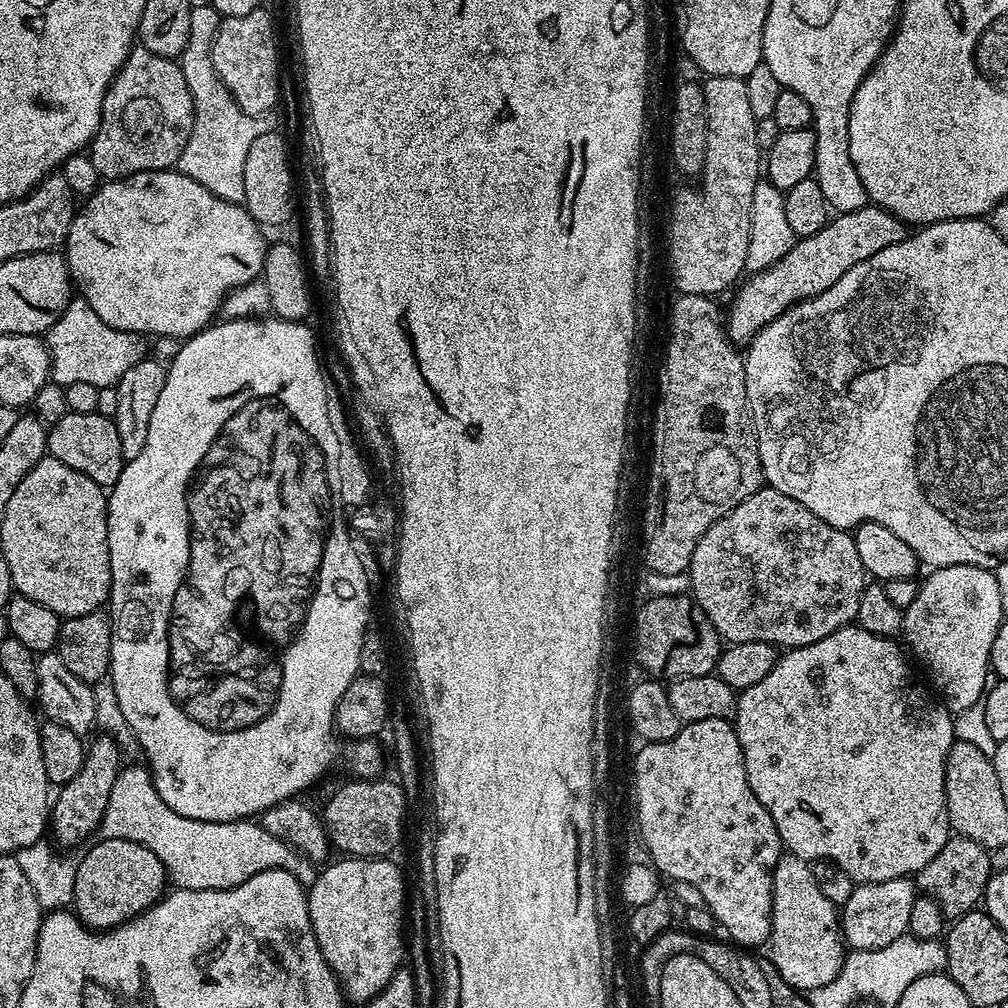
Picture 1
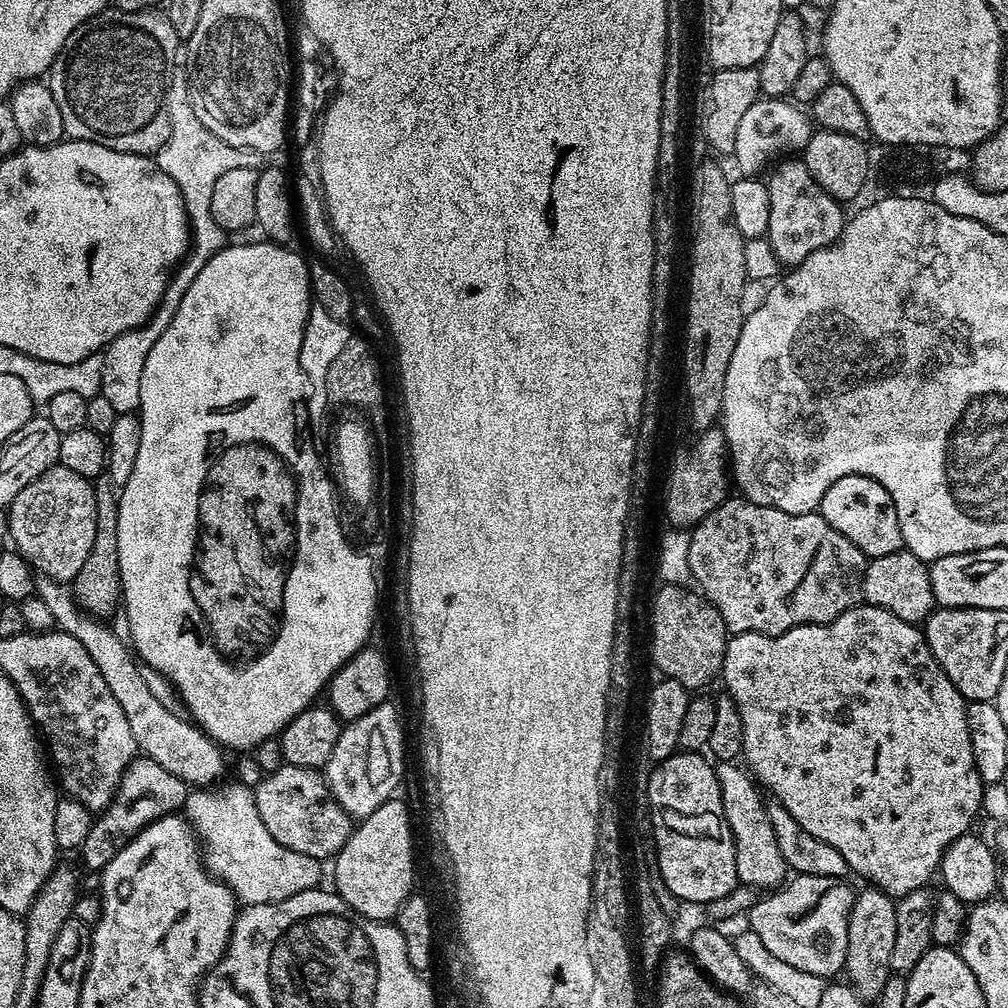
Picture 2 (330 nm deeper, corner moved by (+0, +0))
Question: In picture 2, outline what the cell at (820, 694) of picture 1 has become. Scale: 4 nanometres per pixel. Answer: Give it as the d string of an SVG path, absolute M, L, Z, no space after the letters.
M861 603L828 624L803 624L794 630L786 630L786 634L767 636L757 632L737 632L726 646L723 680L728 687L725 688L727 695L738 706L738 714L742 718L742 760L757 785L769 797L772 795L775 803L786 806L794 822L798 822L806 834L814 834L814 838L826 842L826 846L834 846L834 850L848 860L853 873L865 876L869 885L881 888L887 896L899 898L910 894L910 890L925 887L928 879L937 875L940 859L947 848L971 829L968 827L975 822L976 815L981 815L985 783L974 766L974 750L970 746L970 730L966 726L968 704L954 682L946 678L934 654L930 654L923 631L917 625L902 622L898 614Z

